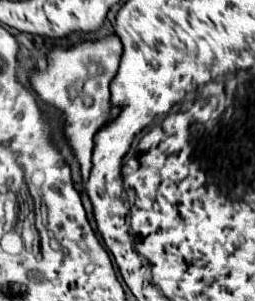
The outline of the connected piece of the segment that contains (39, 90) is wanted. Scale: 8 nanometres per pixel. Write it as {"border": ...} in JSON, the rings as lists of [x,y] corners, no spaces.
{"border":[[[110,35],[102,41],[84,41],[72,49],[54,49],[48,55],[48,69],[34,71],[30,81],[32,89],[48,105],[56,107],[62,113],[66,139],[70,141],[76,159],[82,167],[82,177],[86,181],[86,171],[90,169],[94,135],[96,131],[116,115],[116,109],[110,105],[110,81],[114,79],[120,63],[120,39]]]}

